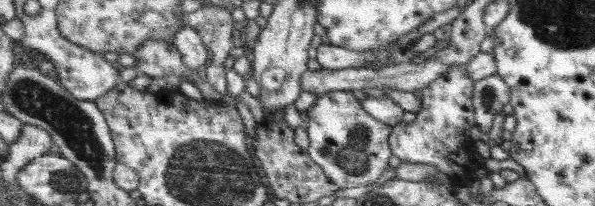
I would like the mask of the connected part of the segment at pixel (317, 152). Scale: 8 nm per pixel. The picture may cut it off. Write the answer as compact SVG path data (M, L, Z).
M325 92L319 96L317 104L307 110L305 132L309 138L309 158L319 164L323 174L341 190L365 186L387 168L387 158L391 156L391 126L369 116L349 92Z

